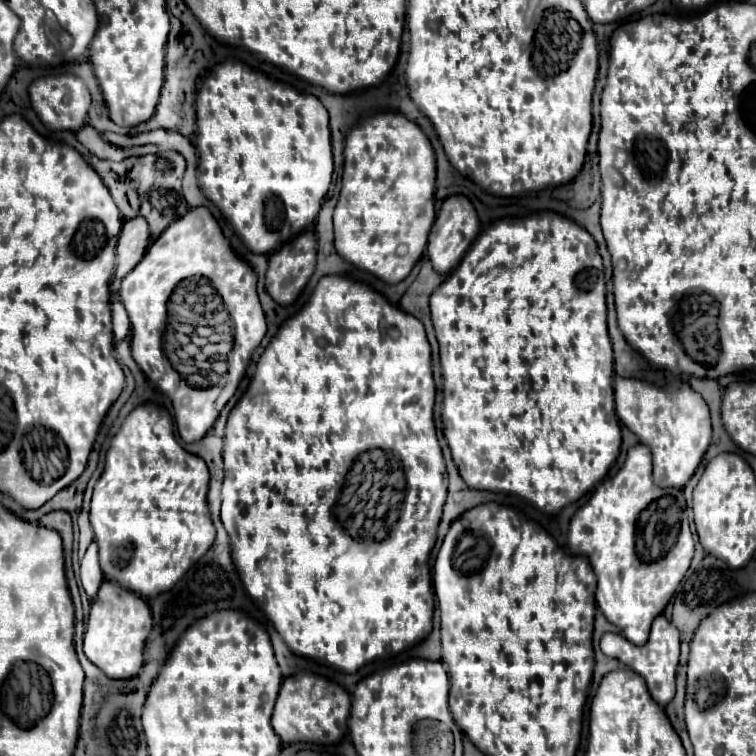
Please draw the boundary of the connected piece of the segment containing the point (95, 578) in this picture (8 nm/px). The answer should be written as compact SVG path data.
M92 542L88 546L84 558L80 560L80 582L82 582L82 588L86 590L86 594L90 598L94 598L102 580L104 580L104 576L98 566L98 546L96 546L96 542Z

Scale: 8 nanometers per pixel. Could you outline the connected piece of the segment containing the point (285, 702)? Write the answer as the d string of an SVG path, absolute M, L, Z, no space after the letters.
M298 672L282 682L272 714L272 728L284 744L338 744L348 730L348 714L350 694L342 686L312 672Z

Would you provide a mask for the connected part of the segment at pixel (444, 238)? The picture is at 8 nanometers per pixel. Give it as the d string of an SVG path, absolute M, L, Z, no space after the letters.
M466 196L446 198L442 202L442 208L440 208L440 212L436 216L436 222L434 222L434 226L430 230L430 236L428 236L426 254L428 254L434 270L438 274L450 274L458 266L462 256L466 254L470 244L474 242L476 234L478 234L478 216L476 216L476 210L470 204L470 200Z

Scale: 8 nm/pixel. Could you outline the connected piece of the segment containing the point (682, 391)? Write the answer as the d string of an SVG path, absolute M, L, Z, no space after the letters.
M616 378L614 398L618 418L652 450L654 484L662 488L684 488L702 462L712 438L710 412L704 398L688 384L658 388L636 378Z

